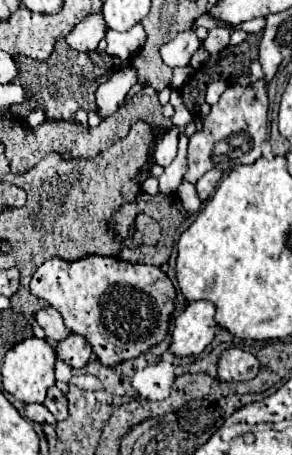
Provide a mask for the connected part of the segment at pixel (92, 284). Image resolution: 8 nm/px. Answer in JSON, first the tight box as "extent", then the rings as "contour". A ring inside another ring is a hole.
{"extent":[30,255,176,367],"contour":[[[86,255],[80,261],[50,259],[42,263],[32,275],[30,293],[36,295],[38,299],[44,299],[54,309],[58,309],[66,327],[72,333],[82,335],[92,345],[92,351],[98,357],[98,361],[106,367],[114,367],[126,359],[134,359],[140,353],[164,341],[170,325],[170,315],[174,311],[174,299],[176,299],[176,289],[160,267],[146,265],[146,263],[130,263],[110,255],[106,257]]]}

